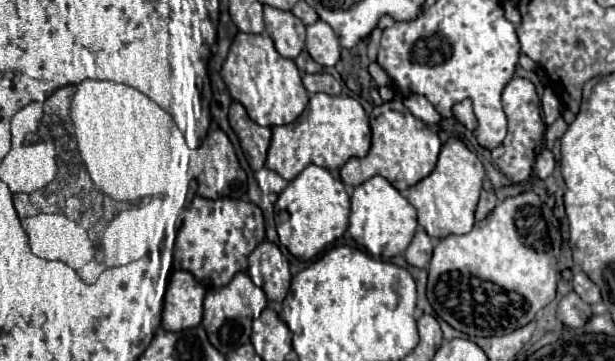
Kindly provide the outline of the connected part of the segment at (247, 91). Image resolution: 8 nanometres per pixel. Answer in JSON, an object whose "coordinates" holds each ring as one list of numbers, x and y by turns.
{"coordinates":[[238,32,232,40,230,52,224,60,220,74,230,90,230,96,236,102,240,102,246,108,248,116,260,126,290,124,308,106,308,92,302,86,302,78,294,60,282,58,266,32,262,34]]}

